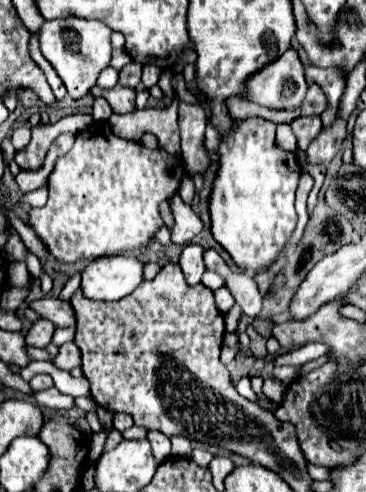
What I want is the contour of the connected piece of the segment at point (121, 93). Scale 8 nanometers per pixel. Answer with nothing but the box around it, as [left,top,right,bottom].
[95,86,135,114]

